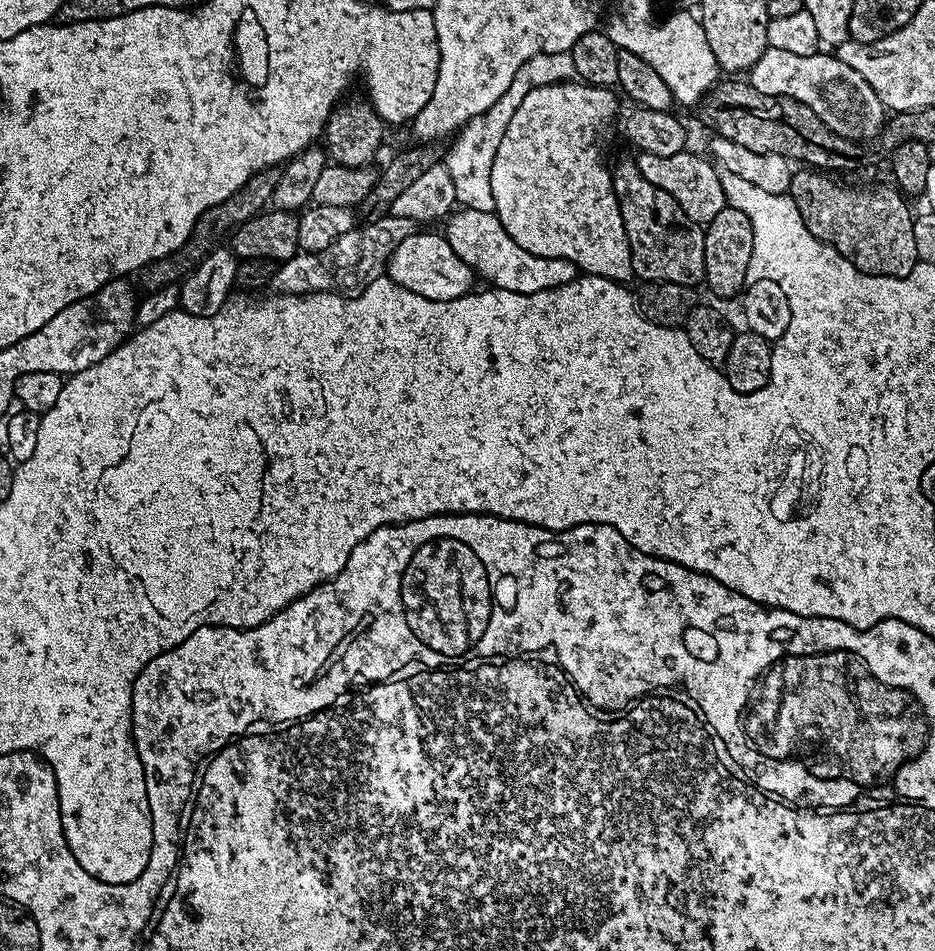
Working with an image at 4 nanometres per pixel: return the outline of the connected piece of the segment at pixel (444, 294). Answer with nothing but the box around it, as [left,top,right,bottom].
[386,230,476,301]

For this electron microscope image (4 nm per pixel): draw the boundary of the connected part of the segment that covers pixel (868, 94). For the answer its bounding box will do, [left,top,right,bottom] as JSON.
[746,47,886,142]

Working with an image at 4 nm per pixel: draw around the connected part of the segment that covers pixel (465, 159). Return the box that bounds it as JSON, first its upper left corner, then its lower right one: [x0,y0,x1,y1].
[442,52,576,213]

